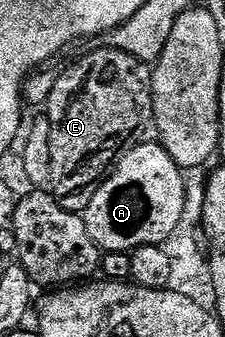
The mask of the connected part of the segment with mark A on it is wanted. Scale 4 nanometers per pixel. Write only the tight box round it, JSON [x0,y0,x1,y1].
[83,141,185,252]

